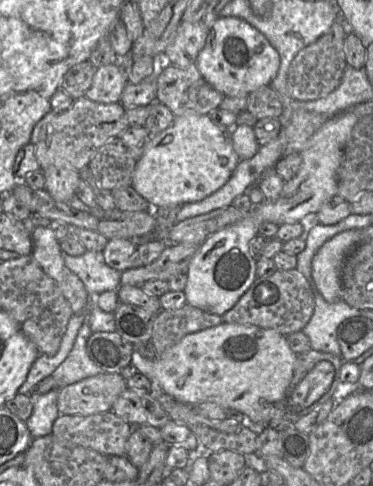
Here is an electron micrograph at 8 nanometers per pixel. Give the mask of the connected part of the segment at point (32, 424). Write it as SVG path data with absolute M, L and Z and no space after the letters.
M58 388L45 394L32 394L33 405L31 416L25 422L32 438L43 437L52 433L52 427L60 415L57 408Z

